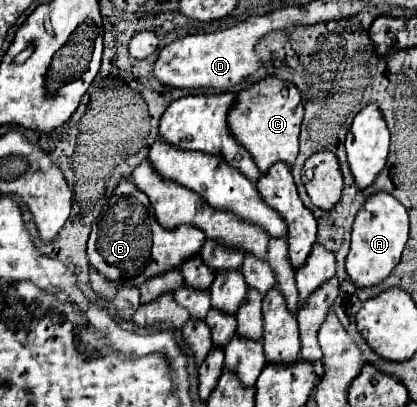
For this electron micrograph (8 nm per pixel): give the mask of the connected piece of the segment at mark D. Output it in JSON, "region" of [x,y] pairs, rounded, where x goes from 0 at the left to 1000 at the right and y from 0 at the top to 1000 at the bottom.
{"region":[[[597,42],[549,71],[496,81],[496,86],[444,86],[405,106],[372,150],[372,189],[410,214],[468,219],[468,214],[511,214],[511,219],[554,219],[621,165],[621,140],[612,130],[616,101],[659,71],[650,42]]]}

